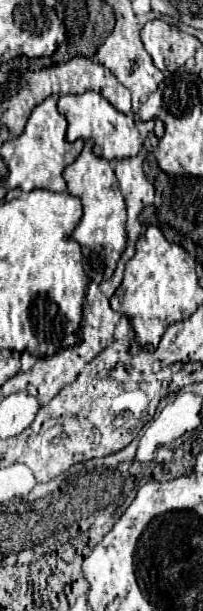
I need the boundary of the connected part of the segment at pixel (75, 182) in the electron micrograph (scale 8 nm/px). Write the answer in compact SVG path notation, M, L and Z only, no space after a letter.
M86 140L82 154L70 166L64 168L64 180L68 184L68 192L72 196L78 196L84 208L84 214L72 238L82 246L84 270L88 278L92 282L102 282L114 274L116 262L126 246L126 230L124 230L126 202L120 192L120 184L118 184L112 164L106 158L96 156L92 148L94 148L94 142Z

